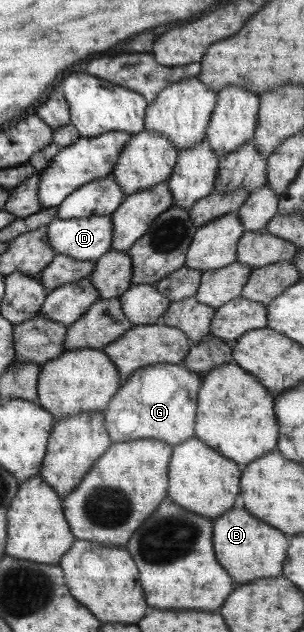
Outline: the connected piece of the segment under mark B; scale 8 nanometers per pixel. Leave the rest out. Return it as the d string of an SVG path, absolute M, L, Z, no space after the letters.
M231 508L213 520L213 551L219 565L235 583L259 577L277 577L285 559L287 541L281 531L257 521L245 508Z

